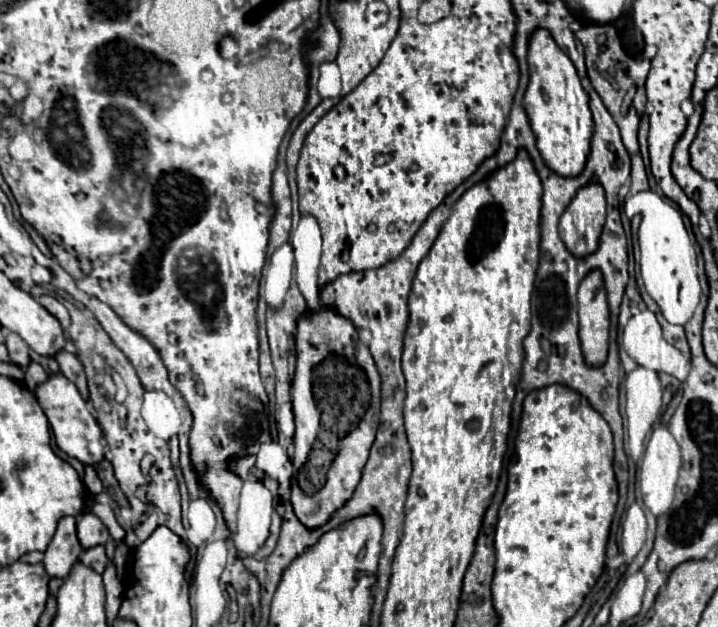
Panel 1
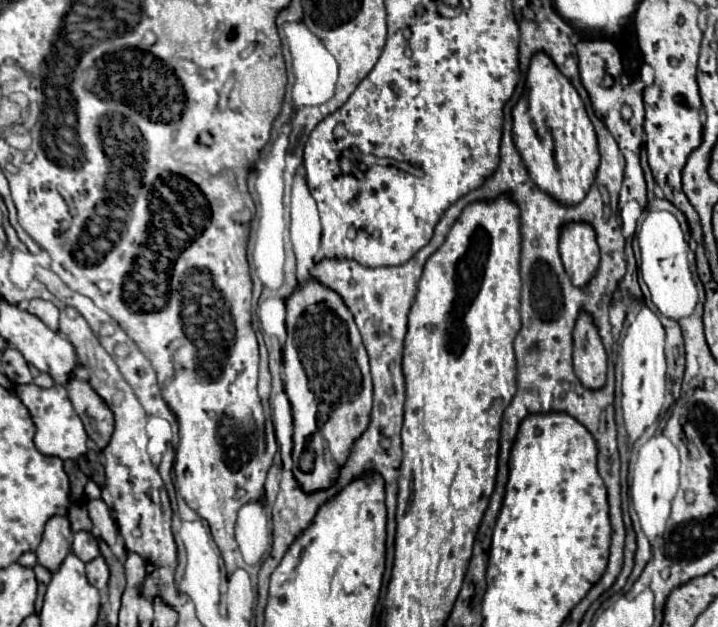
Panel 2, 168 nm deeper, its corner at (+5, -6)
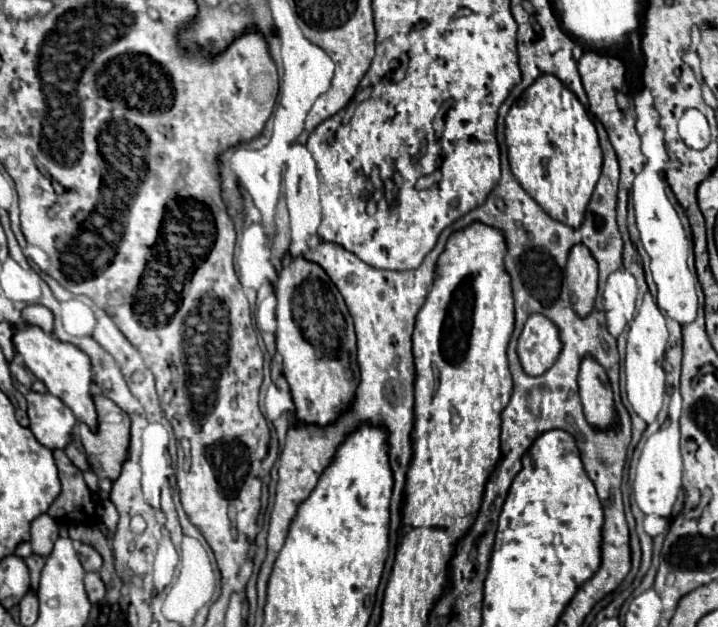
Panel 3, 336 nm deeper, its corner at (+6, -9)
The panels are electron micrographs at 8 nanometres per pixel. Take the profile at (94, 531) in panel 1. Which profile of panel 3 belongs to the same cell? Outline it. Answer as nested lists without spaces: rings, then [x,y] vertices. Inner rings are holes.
[[[76,543],[76,551],[78,551],[78,557],[80,557],[80,563],[82,563],[84,571],[94,571],[94,573],[100,571],[100,567],[102,567],[102,557],[100,557],[90,545]]]

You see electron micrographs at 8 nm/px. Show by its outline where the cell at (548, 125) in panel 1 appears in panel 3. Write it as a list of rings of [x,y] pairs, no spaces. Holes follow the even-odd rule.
[[[554,75],[538,77],[522,95],[524,105],[512,105],[506,115],[506,145],[508,145],[508,161],[514,177],[526,189],[526,193],[556,221],[578,229],[584,221],[586,207],[590,203],[594,185],[600,177],[602,169],[602,149],[598,143],[598,133],[582,107],[582,103],[556,79]]]

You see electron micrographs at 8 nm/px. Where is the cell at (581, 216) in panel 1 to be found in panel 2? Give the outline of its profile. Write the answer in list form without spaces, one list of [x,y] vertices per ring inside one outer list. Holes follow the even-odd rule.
[[[569,222],[559,236],[559,254],[575,286],[587,284],[599,264],[599,246],[589,222]]]

